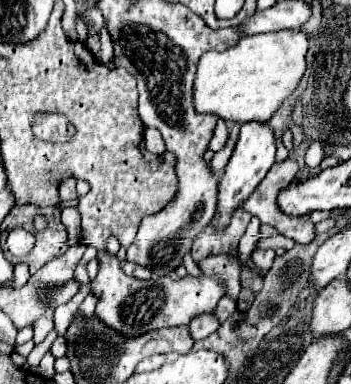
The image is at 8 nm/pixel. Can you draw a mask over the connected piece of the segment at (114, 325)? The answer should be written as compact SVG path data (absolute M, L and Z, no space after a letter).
M107 250L97 254L101 268L99 274L91 280L91 294L97 298L95 316L115 332L121 332L127 338L135 338L159 328L183 326L195 314L211 312L219 298L223 296L223 286L207 276L185 276L183 280L171 280L169 276L157 280L137 280L123 274L121 264Z

